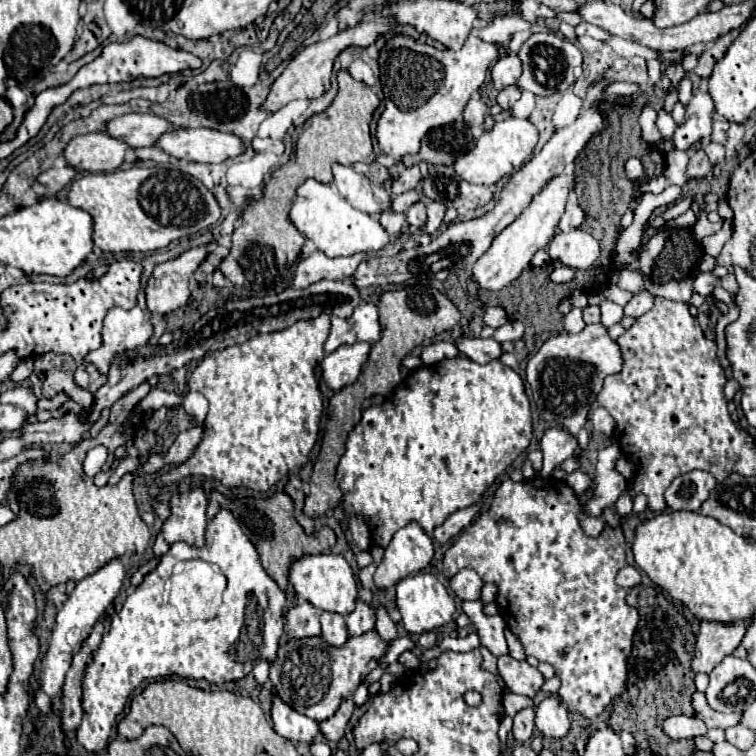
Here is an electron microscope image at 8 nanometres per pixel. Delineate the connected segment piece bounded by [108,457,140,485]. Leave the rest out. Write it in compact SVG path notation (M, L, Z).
M127 457L122 460L118 467L114 470L111 475L108 483L114 485L120 481L120 479L126 474L130 472L136 471L140 466L140 461L138 458Z

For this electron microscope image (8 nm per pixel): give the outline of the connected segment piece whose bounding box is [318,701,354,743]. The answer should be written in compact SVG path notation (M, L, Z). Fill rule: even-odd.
M344 701L344 703L338 707L338 711L334 713L334 717L330 717L330 719L318 723L320 733L322 733L328 741L338 743L338 741L344 737L344 733L346 733L346 727L348 727L348 721L350 721L352 713L354 713L354 701Z

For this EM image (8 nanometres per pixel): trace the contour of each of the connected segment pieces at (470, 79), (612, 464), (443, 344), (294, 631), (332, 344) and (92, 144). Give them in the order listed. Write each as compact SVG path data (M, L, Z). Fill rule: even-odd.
M392 35L380 51L380 81L384 91L384 111L378 119L376 139L380 149L394 161L406 153L418 153L420 139L432 127L454 123L468 103L470 95L484 83L498 49L476 35L468 35L462 49L436 49L408 35Z
M612 443L600 449L598 461L596 461L594 497L584 507L586 515L596 517L602 513L602 507L614 507L616 499L626 489L626 479L616 469L616 461L620 457L622 457L622 449L618 443Z
M436 341L436 343L422 347L420 359L426 363L434 363L434 361L442 361L446 357L456 357L456 355L460 355L460 353L458 353L458 349L454 349L454 345L450 341Z
M298 601L288 613L286 613L286 631L294 639L304 637L316 637L320 635L318 625L318 609L310 605L308 601Z
M332 317L332 329L324 343L324 353L332 353L340 345L354 343L354 341L356 341L356 337L354 337L354 329L350 329L350 323L342 317Z
M86 133L68 141L62 157L76 171L114 171L122 165L128 145L106 135L106 133Z

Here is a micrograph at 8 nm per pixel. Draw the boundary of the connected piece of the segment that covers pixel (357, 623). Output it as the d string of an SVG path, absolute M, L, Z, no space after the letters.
M356 601L356 607L352 613L346 615L346 629L348 635L358 637L370 629L374 629L374 621L376 621L376 613L372 607L368 607L362 601Z

